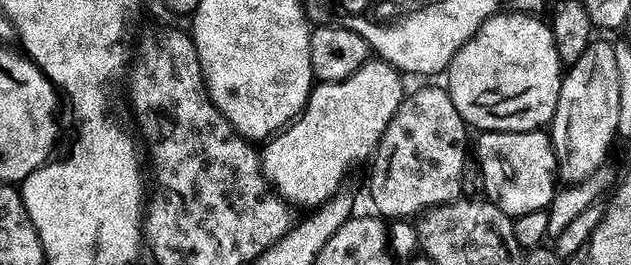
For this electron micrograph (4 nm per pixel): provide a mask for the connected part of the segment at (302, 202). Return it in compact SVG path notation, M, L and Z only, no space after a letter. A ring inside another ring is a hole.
M370 60L358 72L354 72L354 76L346 80L319 83L313 89L300 117L263 147L264 176L269 187L289 206L293 208L301 206L304 212L312 212L325 206L331 198L345 189L344 181L347 180L348 173L355 166L362 165L364 161L368 162L376 154L388 125L394 120L395 113L405 100L406 90L403 81L405 82L405 79L400 71L389 62Z

